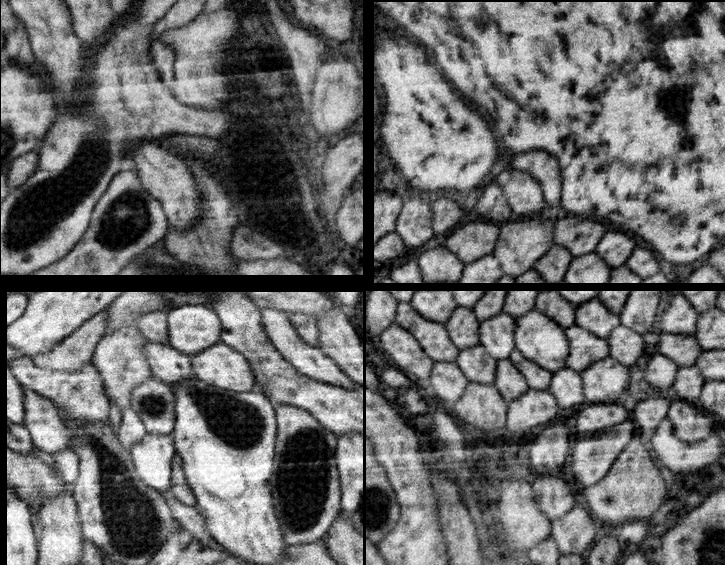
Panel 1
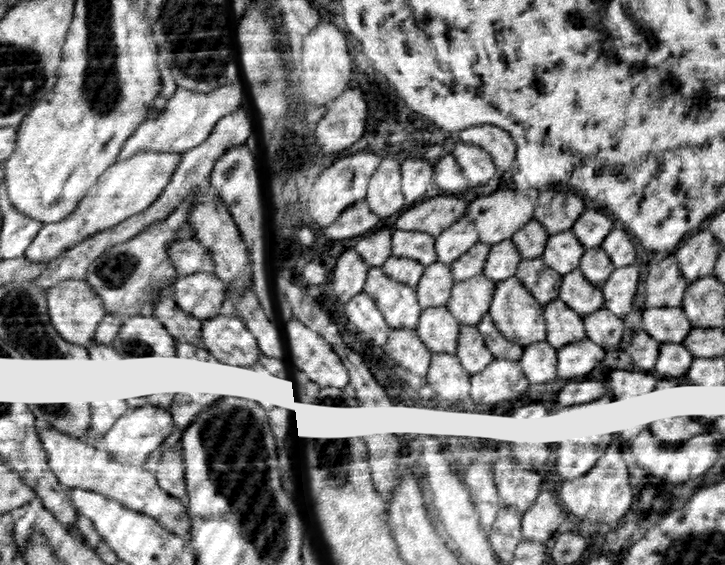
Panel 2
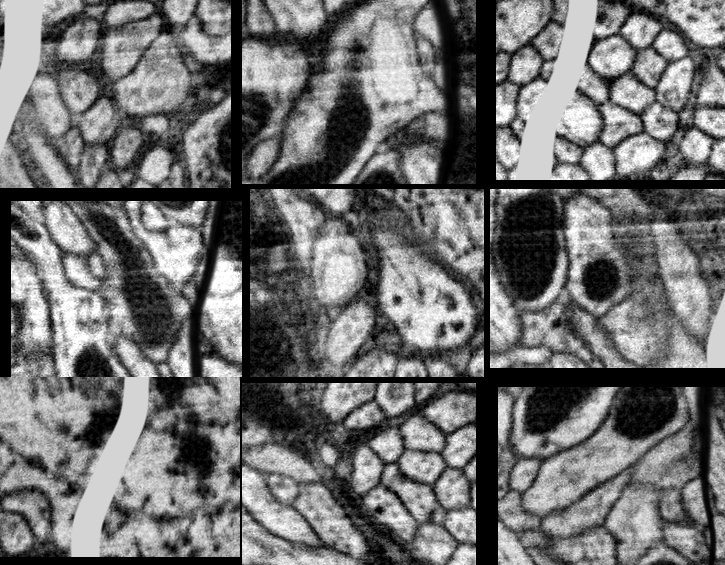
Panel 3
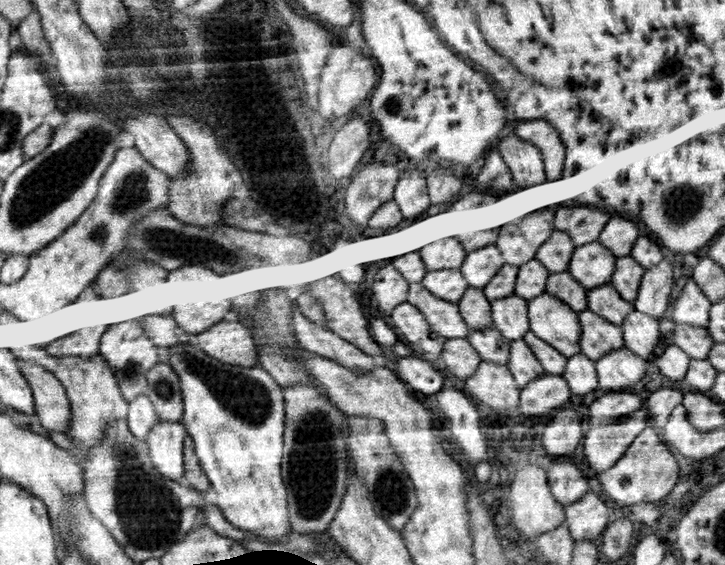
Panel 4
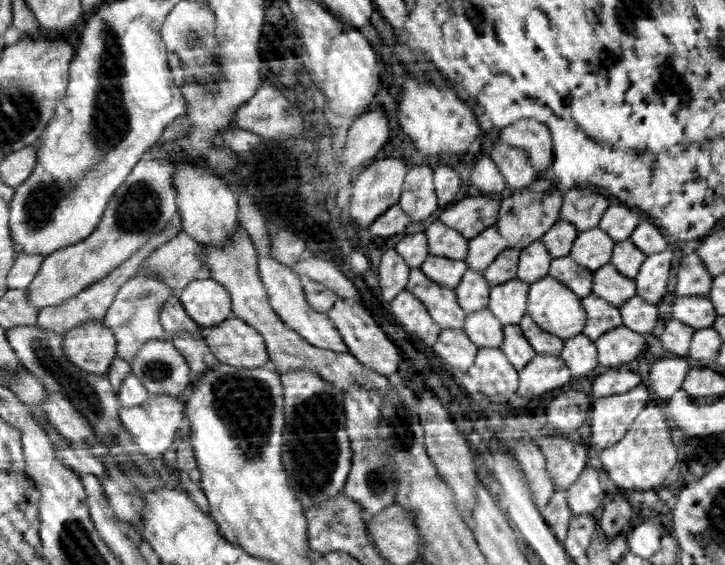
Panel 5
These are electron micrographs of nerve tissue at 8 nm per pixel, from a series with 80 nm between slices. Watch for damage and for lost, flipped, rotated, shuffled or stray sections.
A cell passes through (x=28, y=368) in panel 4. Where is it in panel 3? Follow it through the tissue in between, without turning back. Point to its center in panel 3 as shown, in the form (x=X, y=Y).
(x=68, y=232)

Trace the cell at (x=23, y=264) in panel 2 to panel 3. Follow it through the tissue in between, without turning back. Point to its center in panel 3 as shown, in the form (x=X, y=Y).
(x=509, y=511)

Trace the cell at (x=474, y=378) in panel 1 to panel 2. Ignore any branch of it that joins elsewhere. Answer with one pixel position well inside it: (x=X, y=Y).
(x=436, y=326)

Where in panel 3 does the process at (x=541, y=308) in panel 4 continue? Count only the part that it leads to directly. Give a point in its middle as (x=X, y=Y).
(x=570, y=114)

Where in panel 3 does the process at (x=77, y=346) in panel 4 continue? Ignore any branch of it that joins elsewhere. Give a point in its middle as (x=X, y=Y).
(x=593, y=511)

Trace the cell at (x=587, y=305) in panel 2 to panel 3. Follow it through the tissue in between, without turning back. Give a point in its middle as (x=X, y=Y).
(x=628, y=91)

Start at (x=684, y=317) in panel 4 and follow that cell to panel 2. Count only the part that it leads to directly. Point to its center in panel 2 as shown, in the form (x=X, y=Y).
(x=665, y=286)

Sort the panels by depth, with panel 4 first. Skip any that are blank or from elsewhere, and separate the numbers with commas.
4, 1, 3, 5, 2

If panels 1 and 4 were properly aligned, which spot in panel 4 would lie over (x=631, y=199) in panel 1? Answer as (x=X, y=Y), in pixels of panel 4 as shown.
(x=634, y=182)

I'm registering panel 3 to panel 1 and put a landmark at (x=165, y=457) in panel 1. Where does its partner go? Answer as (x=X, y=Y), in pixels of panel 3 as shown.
(x=192, y=253)

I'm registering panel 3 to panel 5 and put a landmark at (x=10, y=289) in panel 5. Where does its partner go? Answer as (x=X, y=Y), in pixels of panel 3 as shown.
(x=514, y=487)

